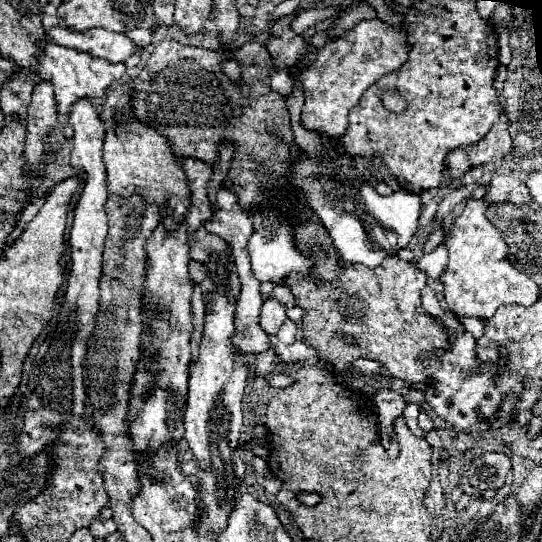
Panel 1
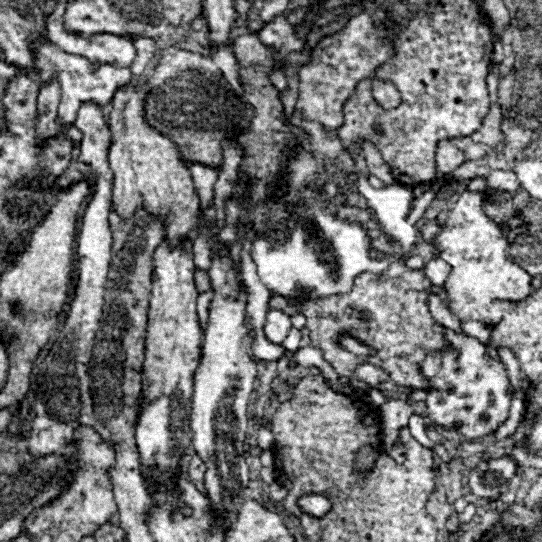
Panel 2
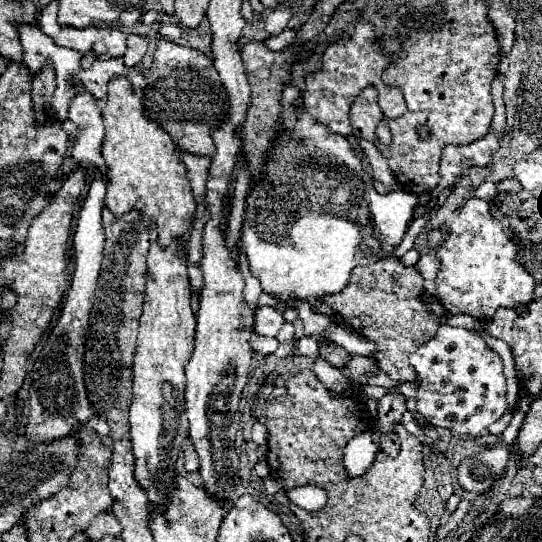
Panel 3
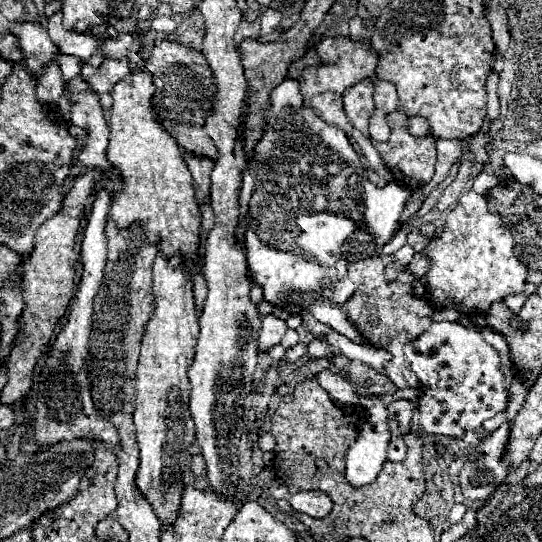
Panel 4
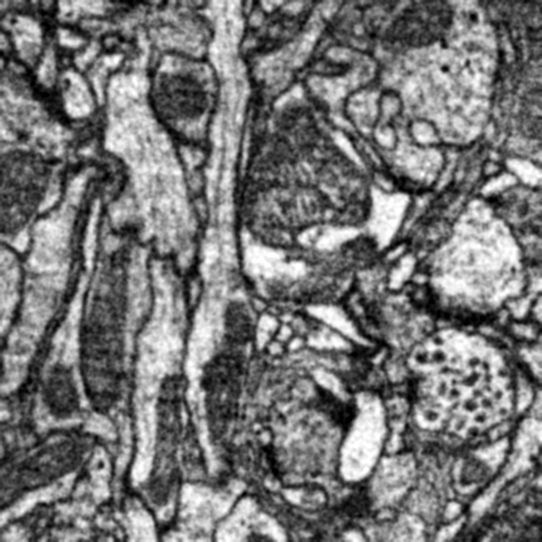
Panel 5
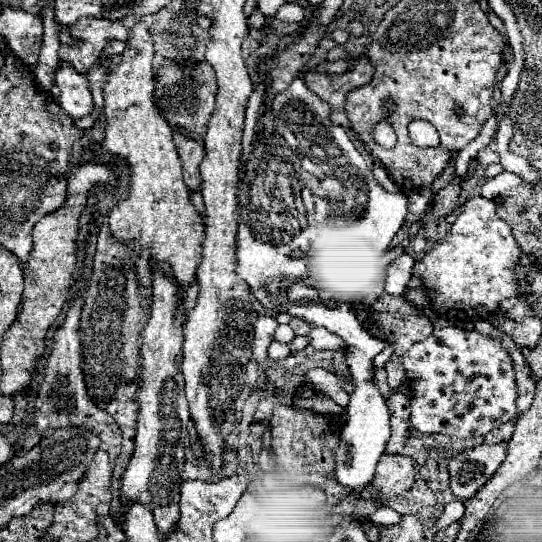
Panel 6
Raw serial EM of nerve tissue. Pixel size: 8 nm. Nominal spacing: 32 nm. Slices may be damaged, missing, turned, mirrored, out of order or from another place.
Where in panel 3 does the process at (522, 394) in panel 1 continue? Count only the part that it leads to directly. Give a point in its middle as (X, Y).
(537, 338)

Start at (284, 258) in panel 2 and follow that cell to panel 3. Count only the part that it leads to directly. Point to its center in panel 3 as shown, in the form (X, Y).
(313, 217)

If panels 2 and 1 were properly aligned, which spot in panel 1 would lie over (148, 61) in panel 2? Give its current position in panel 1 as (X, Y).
(142, 54)

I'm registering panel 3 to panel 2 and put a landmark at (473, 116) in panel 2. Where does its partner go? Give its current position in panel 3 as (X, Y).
(479, 123)

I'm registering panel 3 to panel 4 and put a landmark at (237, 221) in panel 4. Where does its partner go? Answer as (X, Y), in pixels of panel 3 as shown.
(232, 215)

